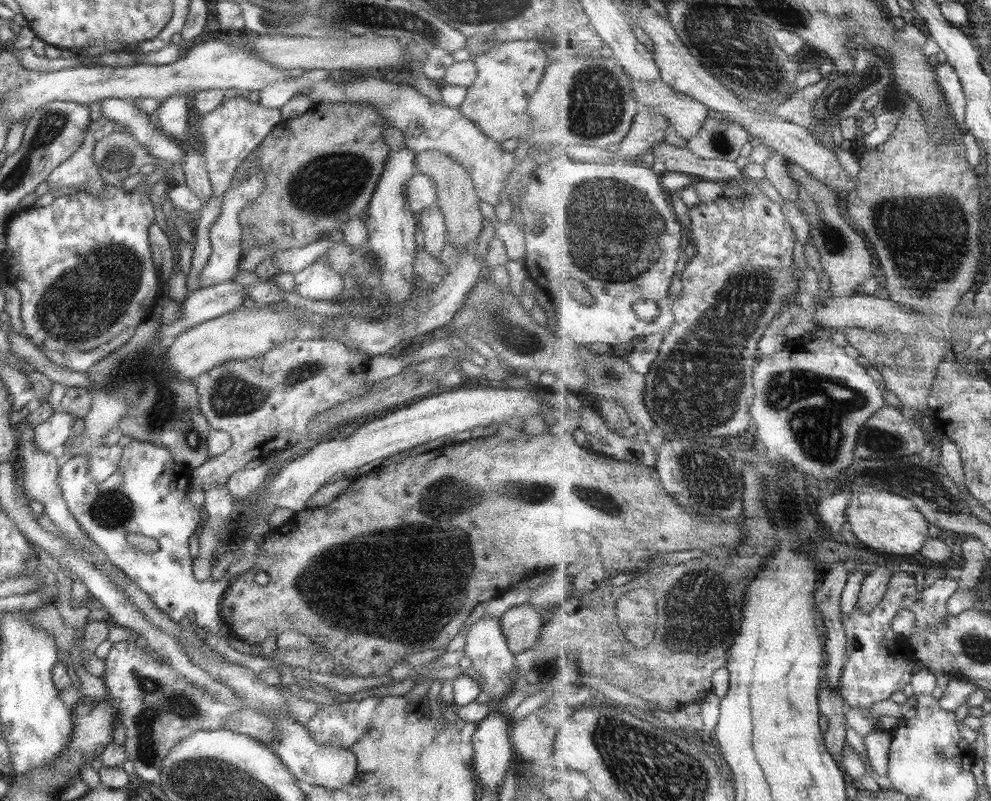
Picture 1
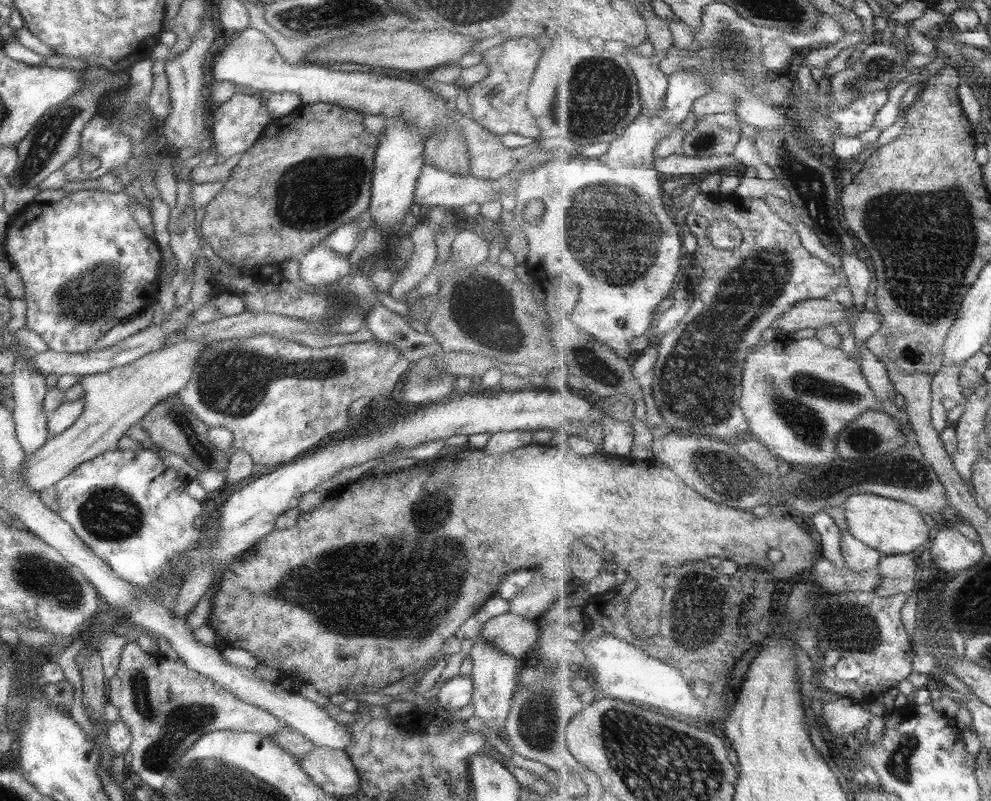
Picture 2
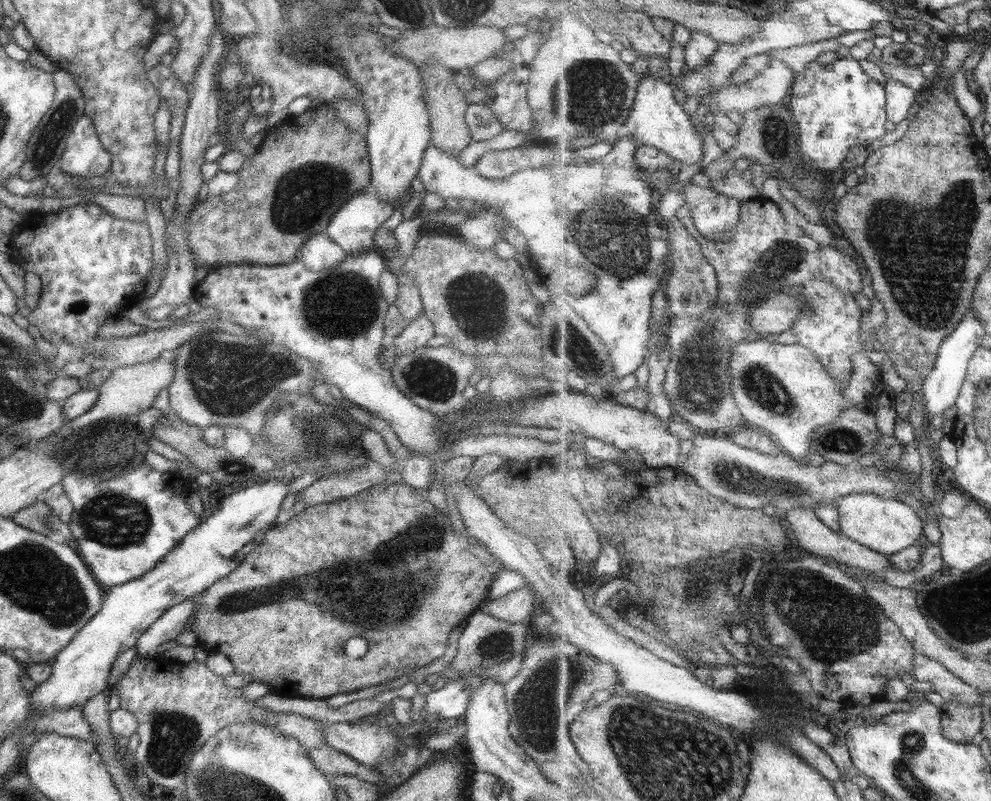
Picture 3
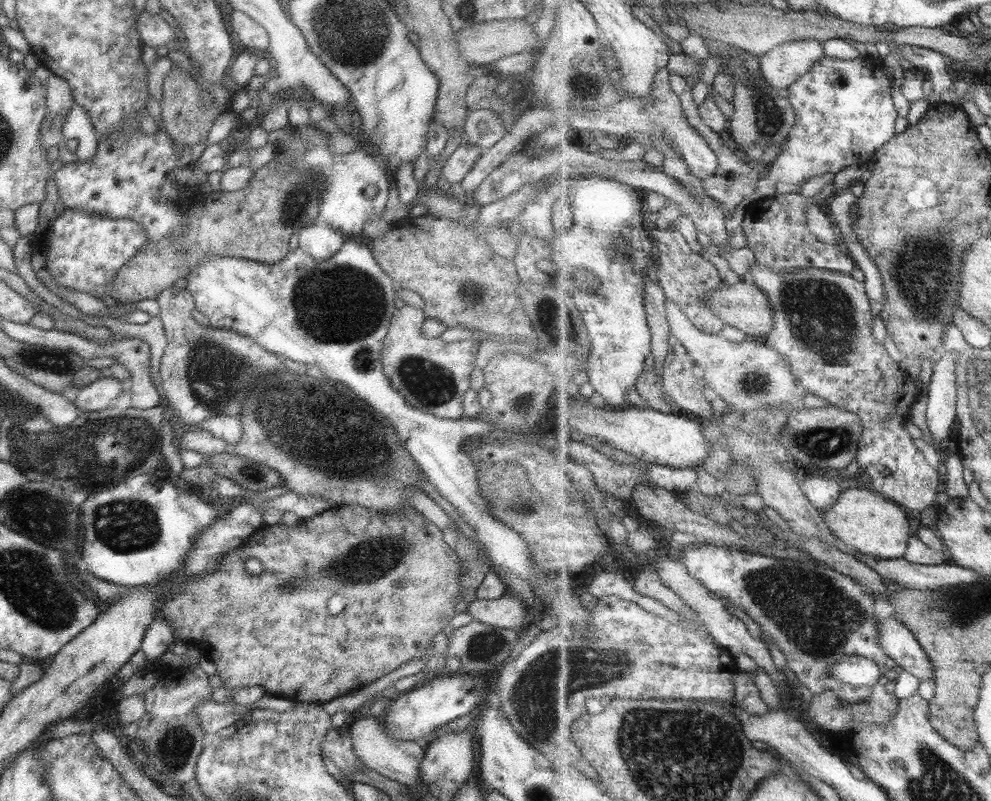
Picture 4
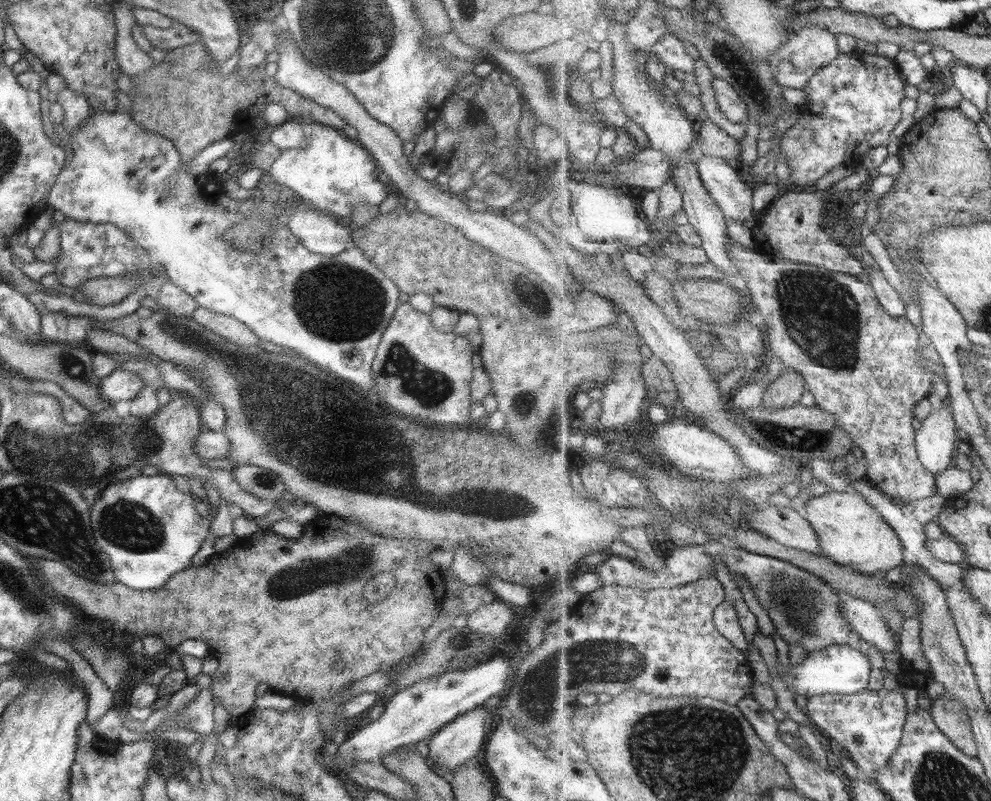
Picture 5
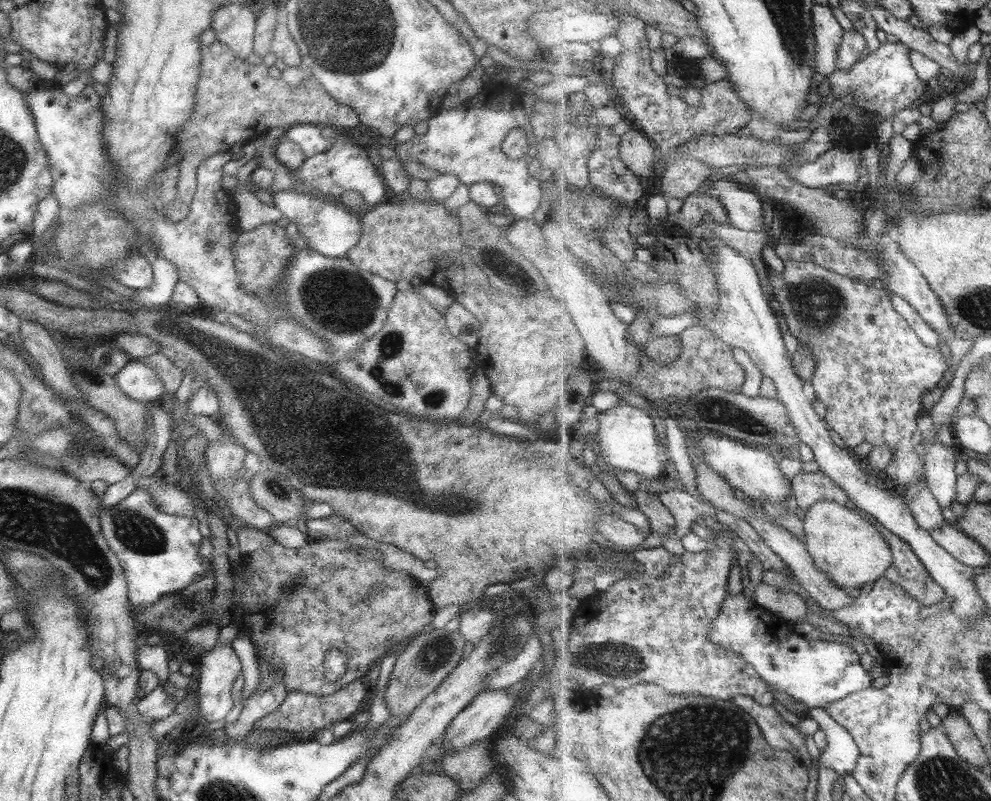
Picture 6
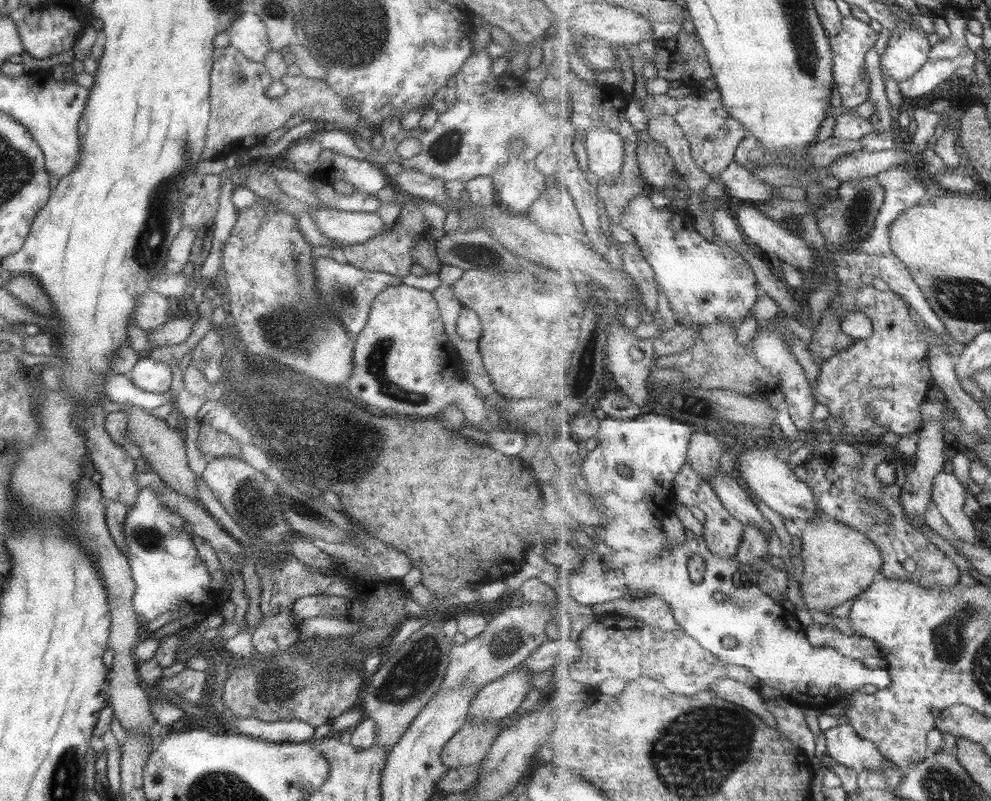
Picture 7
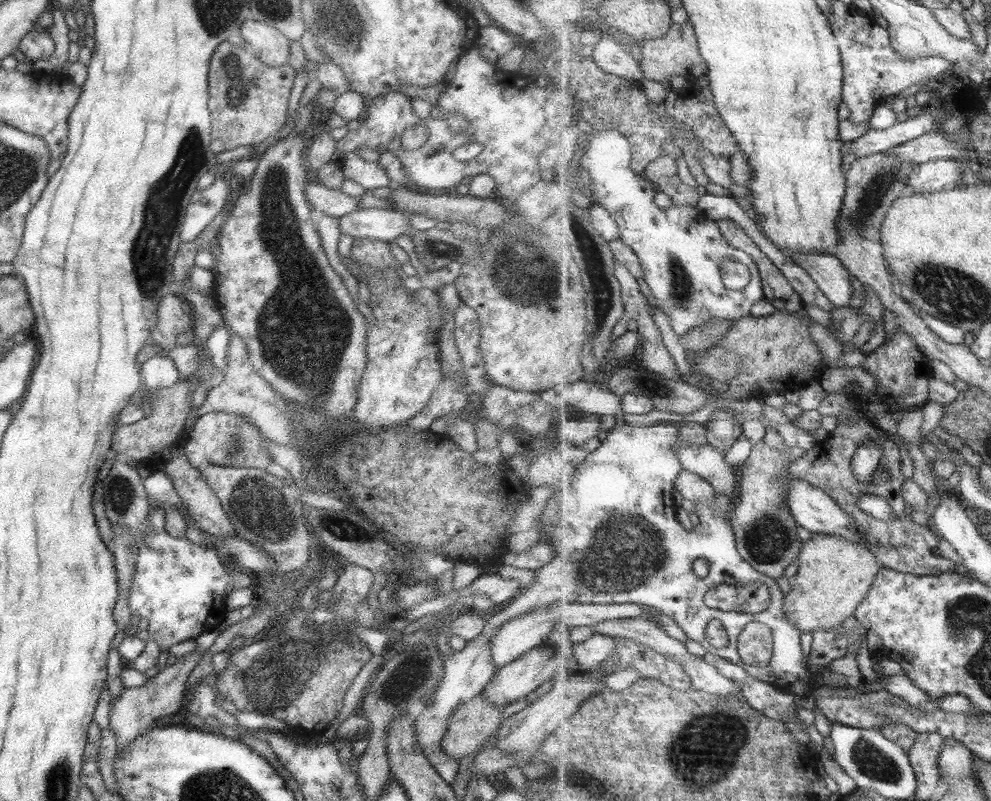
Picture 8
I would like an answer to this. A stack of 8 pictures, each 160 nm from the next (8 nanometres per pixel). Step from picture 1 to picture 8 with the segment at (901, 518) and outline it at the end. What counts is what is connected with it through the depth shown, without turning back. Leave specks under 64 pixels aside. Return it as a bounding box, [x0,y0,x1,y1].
[783,533,881,633]

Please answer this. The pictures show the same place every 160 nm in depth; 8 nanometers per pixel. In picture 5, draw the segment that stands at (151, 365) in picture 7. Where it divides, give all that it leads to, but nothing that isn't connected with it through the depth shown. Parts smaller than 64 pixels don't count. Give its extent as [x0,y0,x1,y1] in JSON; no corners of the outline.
[99,370,143,405]

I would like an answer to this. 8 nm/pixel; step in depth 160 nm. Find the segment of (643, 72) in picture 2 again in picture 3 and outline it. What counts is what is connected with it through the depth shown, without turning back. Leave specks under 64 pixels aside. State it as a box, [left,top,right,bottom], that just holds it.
[622,74,703,164]

